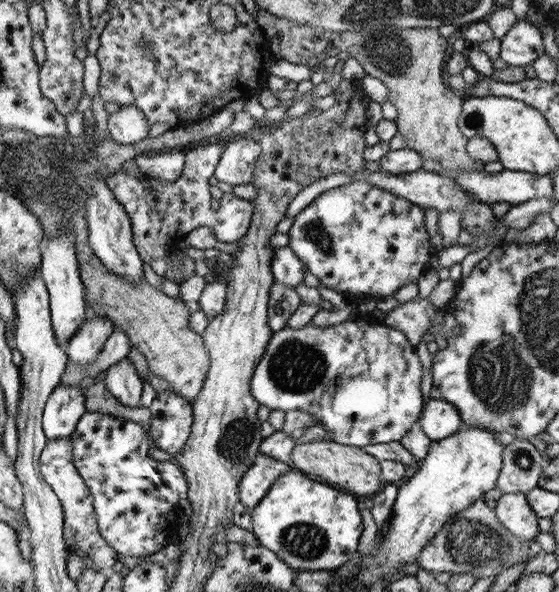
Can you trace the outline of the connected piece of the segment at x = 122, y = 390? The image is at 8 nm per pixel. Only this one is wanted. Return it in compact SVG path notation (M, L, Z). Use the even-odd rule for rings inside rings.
M126 356L107 367L102 378L107 392L119 401L119 404L141 408L139 396L144 379L135 371L135 367L131 365L131 361Z

